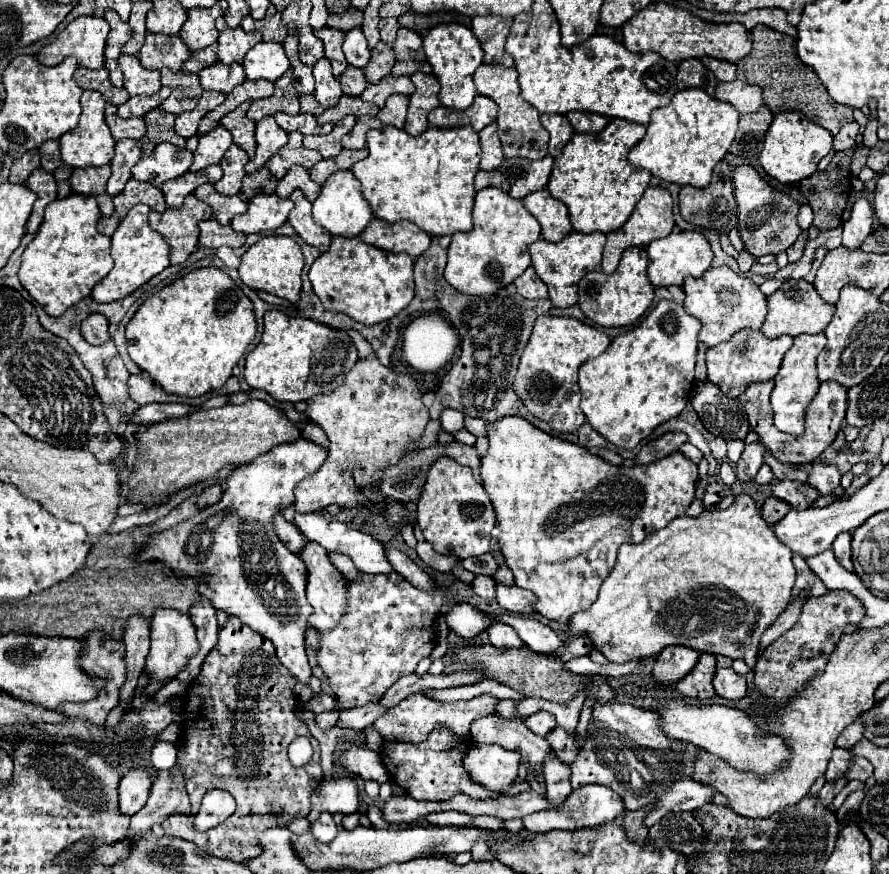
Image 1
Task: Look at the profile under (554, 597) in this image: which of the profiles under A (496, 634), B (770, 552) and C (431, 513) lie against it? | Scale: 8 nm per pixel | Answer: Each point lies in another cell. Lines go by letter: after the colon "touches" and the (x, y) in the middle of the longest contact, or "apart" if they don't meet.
A: apart
B: touches (616, 559)
C: touches (491, 504)

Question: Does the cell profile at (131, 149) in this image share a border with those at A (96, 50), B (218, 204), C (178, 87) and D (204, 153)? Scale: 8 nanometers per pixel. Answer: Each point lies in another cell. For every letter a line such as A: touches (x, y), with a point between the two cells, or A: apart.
A: apart
B: apart
C: apart
D: apart

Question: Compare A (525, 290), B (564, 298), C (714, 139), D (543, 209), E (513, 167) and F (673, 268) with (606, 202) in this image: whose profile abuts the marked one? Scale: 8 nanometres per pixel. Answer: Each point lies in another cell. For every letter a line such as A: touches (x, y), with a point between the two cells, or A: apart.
A: apart
B: touches (590, 233)
C: touches (632, 163)
D: touches (564, 204)
E: touches (550, 173)
F: apart

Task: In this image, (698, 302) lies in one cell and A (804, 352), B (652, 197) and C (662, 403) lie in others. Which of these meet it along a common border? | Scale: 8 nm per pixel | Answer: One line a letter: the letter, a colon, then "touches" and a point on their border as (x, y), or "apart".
A: apart
B: apart
C: touches (696, 318)

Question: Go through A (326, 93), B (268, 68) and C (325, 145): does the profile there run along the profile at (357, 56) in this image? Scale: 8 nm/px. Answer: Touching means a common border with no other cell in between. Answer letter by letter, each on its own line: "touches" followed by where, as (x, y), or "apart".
A: apart
B: apart
C: apart

